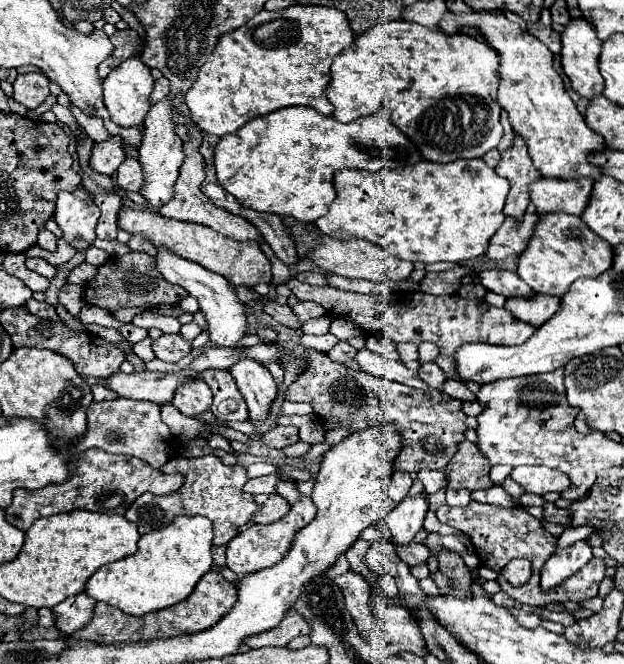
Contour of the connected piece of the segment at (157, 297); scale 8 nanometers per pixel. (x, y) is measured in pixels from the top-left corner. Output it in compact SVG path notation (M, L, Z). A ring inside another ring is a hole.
M130 251L122 257L110 257L104 265L98 267L96 277L84 287L84 301L88 305L106 309L108 313L114 313L126 307L152 309L164 303L178 305L184 297L188 297L188 293L182 287L172 285L162 277L162 273L156 269L154 257L150 257L148 253L136 253L136 251Z

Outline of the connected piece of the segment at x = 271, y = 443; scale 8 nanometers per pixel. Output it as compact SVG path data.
M284 425L270 429L266 435L262 435L262 439L268 447L278 447L278 449L284 449L286 445L294 445L300 441L298 429L296 427L284 427Z

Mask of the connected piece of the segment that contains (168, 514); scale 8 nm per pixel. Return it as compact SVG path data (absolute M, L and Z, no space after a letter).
M204 455L204 457L194 457L194 459L186 459L186 457L178 457L178 459L170 459L162 469L162 473L180 473L184 475L184 485L170 493L170 495L152 495L152 493L144 493L140 495L130 509L126 511L126 519L138 525L138 531L150 533L154 529L162 529L168 523L172 523L172 519L176 515L204 515L212 521L214 525L214 545L228 545L236 535L238 535L238 527L246 525L252 517L252 513L256 513L258 505L254 501L254 497L250 493L244 493L242 487L248 481L246 469L240 465L224 465L220 461L220 457L216 455Z

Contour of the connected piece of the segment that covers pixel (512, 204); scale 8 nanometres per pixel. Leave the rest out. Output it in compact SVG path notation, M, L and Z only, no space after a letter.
M520 135L514 137L514 143L510 149L500 153L500 161L494 167L494 171L500 177L510 181L510 193L506 197L504 213L520 221L530 203L528 185L540 177L538 169L532 165L532 159L528 157L526 141Z

